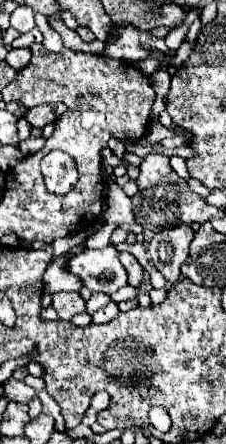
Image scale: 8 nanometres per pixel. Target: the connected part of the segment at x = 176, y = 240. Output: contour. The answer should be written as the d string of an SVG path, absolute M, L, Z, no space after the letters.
M180 224L172 230L160 230L148 244L150 262L168 282L178 282L180 266L188 258L188 246L194 238L194 230L188 224Z

